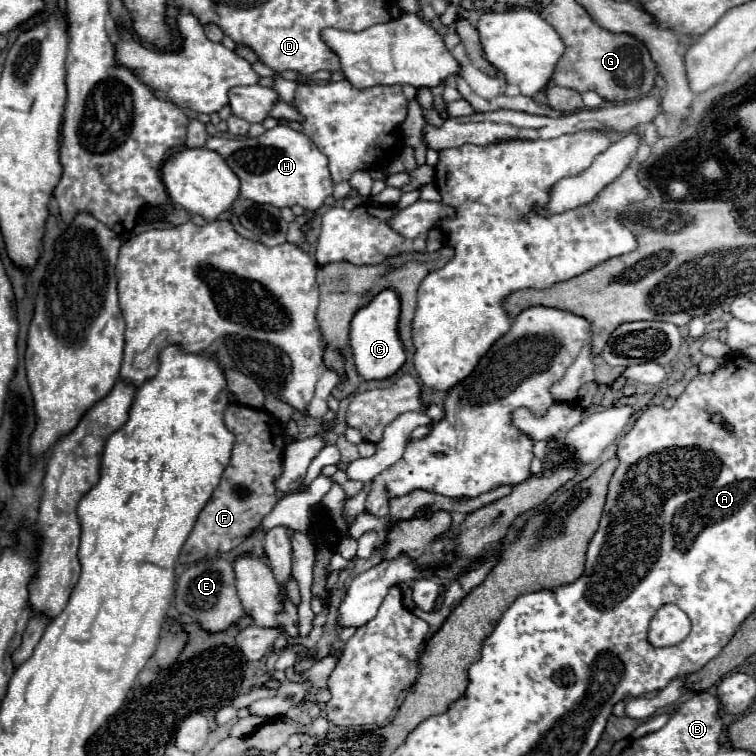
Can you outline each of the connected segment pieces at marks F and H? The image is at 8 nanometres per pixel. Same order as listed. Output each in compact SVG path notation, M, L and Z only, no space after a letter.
M231 403L227 407L225 425L235 435L231 461L229 461L227 469L223 471L219 487L213 491L211 499L207 501L203 511L199 513L195 527L189 533L189 537L187 537L187 541L181 549L181 563L183 565L191 565L191 563L195 563L195 561L199 561L207 555L223 555L223 553L235 549L239 543L243 543L261 525L263 517L269 515L271 509L275 507L275 503L279 501L277 489L275 489L275 479L281 477L281 473L283 473L283 467L281 467L281 459L283 459L283 451L285 451L283 425L275 417L271 417L267 411L253 409L253 407L247 407L247 405L241 405L241 403Z
M279 125L265 131L261 137L243 137L243 139L225 139L209 137L207 149L217 151L231 171L241 181L241 197L251 199L261 205L275 207L293 207L301 205L303 209L319 211L319 191L334 188L329 172L327 157L315 147L315 143L301 131L291 129L289 125Z

